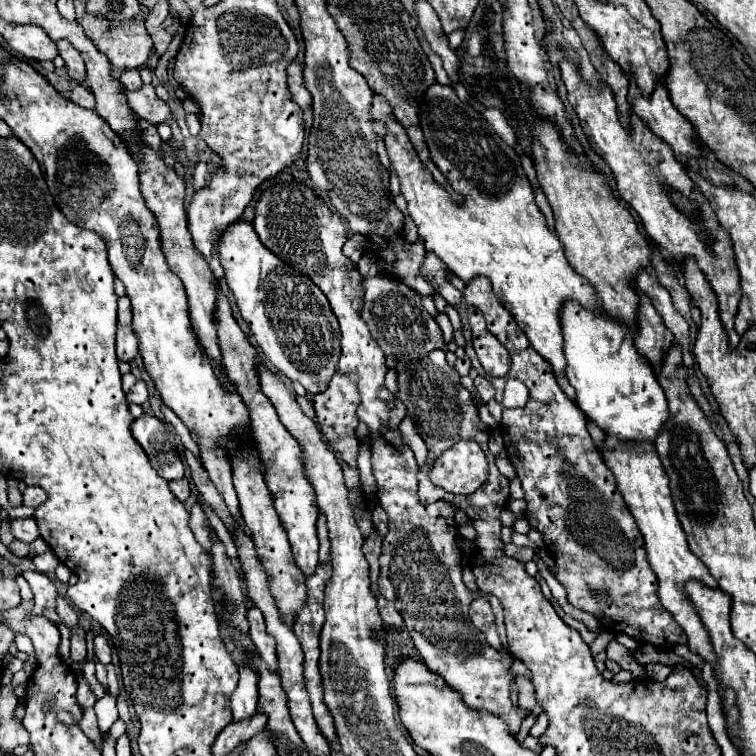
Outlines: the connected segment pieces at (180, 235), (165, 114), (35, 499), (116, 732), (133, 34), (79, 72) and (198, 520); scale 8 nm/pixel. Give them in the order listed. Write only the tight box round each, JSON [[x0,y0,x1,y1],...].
[[140,144,230,388],[124,84,172,124],[22,488,46,508],[103,719,126,750],[80,14,152,70],[56,40,86,82],[190,504,212,550]]

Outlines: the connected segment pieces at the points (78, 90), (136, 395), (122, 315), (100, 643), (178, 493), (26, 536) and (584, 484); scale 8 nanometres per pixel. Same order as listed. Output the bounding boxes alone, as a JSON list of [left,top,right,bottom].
[[68,84,94,108],[128,380,148,404],[116,296,138,362],[94,636,110,664],[170,478,190,502],[12,518,38,542],[450,274,684,648]]

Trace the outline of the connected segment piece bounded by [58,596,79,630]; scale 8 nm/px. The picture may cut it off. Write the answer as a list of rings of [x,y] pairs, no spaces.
[[[58,596],[58,614],[60,614],[60,618],[62,618],[70,630],[79,623],[77,613],[62,596]]]

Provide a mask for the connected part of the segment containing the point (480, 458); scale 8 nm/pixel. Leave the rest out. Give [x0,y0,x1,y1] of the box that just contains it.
[430,440,488,494]

